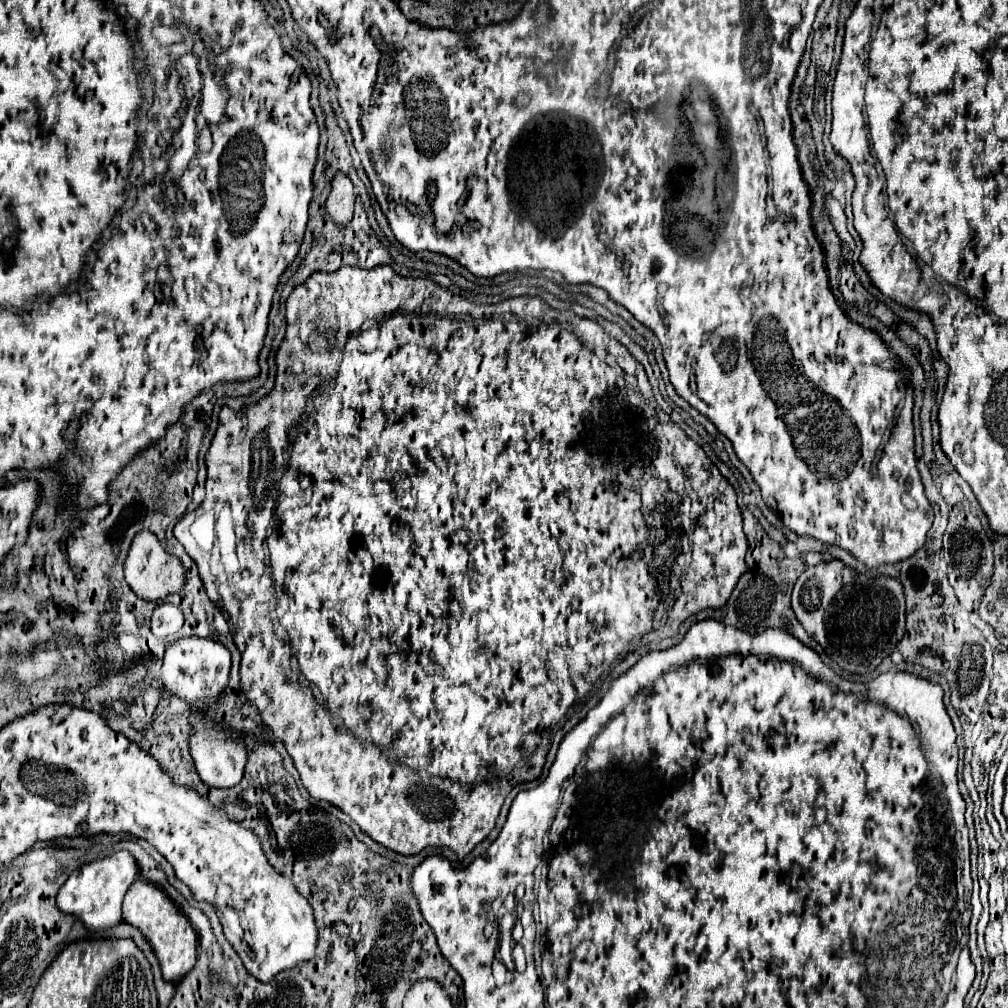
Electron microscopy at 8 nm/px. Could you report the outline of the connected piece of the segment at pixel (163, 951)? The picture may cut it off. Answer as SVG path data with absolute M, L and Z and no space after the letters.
M144 878L134 880L124 898L122 920L138 928L142 936L152 944L166 982L178 982L192 970L192 964L196 962L196 930L192 928L184 912L180 912L180 908L172 900L168 900L168 896L156 884Z

